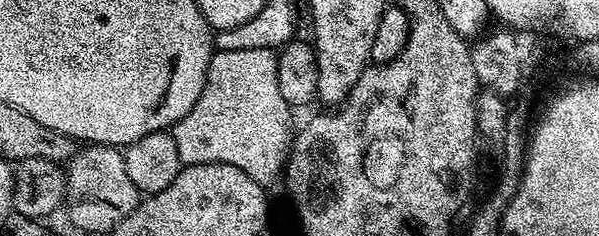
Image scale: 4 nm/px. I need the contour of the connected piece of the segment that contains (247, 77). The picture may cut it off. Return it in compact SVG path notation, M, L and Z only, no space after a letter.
M216 49L211 55L205 88L201 96L197 96L197 104L193 104L173 127L177 156L181 156L184 166L202 162L233 164L233 168L241 168L245 176L253 176L259 186L271 188L284 173L293 141L291 114L292 107L281 96L281 88L277 88L274 49Z

